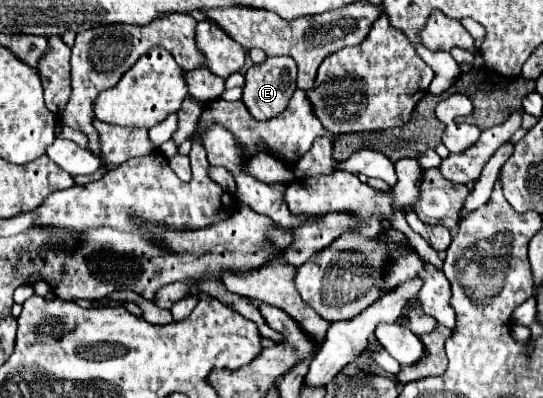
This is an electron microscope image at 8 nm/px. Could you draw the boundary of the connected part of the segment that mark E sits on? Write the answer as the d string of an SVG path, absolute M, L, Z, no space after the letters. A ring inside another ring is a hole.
M268 57L266 63L254 65L246 71L242 101L256 121L268 121L286 109L294 91L296 91L296 63L290 57Z

